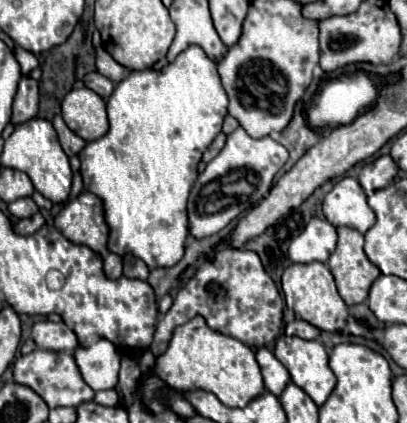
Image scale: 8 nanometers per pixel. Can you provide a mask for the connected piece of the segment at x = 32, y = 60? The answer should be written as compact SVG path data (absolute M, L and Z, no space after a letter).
M16 47L16 59L18 59L24 75L28 75L32 69L38 67L38 59L36 59L30 51L26 51L26 49L22 49L22 47Z

